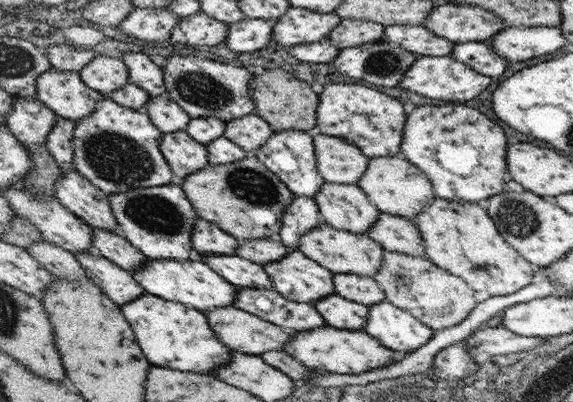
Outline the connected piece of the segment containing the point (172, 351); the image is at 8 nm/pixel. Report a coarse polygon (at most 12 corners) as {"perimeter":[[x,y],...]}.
{"perimeter":[[148,292],[123,311],[156,366],[210,375],[234,350],[204,311]]}

